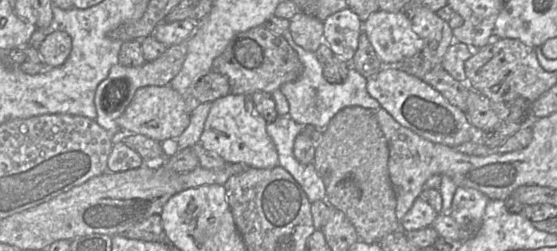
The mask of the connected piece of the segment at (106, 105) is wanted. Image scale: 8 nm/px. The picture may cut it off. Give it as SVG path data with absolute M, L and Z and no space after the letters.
M186 40L167 47L159 58L150 62L146 61L142 66L130 67L117 63L111 67L107 78L101 81L96 88L94 105L97 112L95 121L109 133L113 141L116 141L123 134L117 124L117 119L130 104L135 92L146 86L170 85L171 80L181 71L187 48L188 42Z

